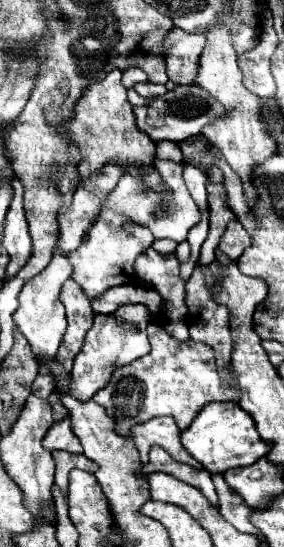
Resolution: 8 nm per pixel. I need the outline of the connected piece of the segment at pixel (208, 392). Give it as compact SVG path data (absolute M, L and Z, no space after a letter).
M149 324L149 342L151 352L147 356L137 358L125 368L117 368L111 384L93 396L93 400L105 408L107 416L115 420L115 428L121 436L129 438L135 424L155 416L171 416L177 426L185 430L207 402L239 402L239 390L221 386L215 356L207 344L175 340L157 324Z

